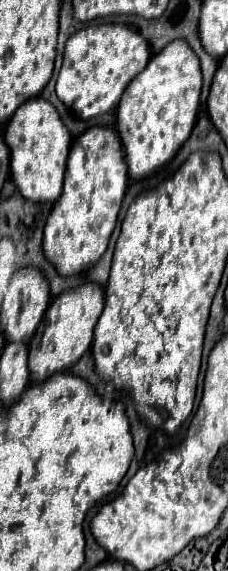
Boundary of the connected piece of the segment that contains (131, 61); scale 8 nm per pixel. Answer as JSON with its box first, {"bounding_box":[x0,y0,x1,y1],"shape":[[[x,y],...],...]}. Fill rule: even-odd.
{"bounding_box":[57,23,151,119],"shape":[[[119,23],[85,27],[65,43],[63,63],[57,75],[57,97],[81,119],[103,115],[117,107],[125,87],[147,67],[149,59],[151,47],[139,31]]]}

